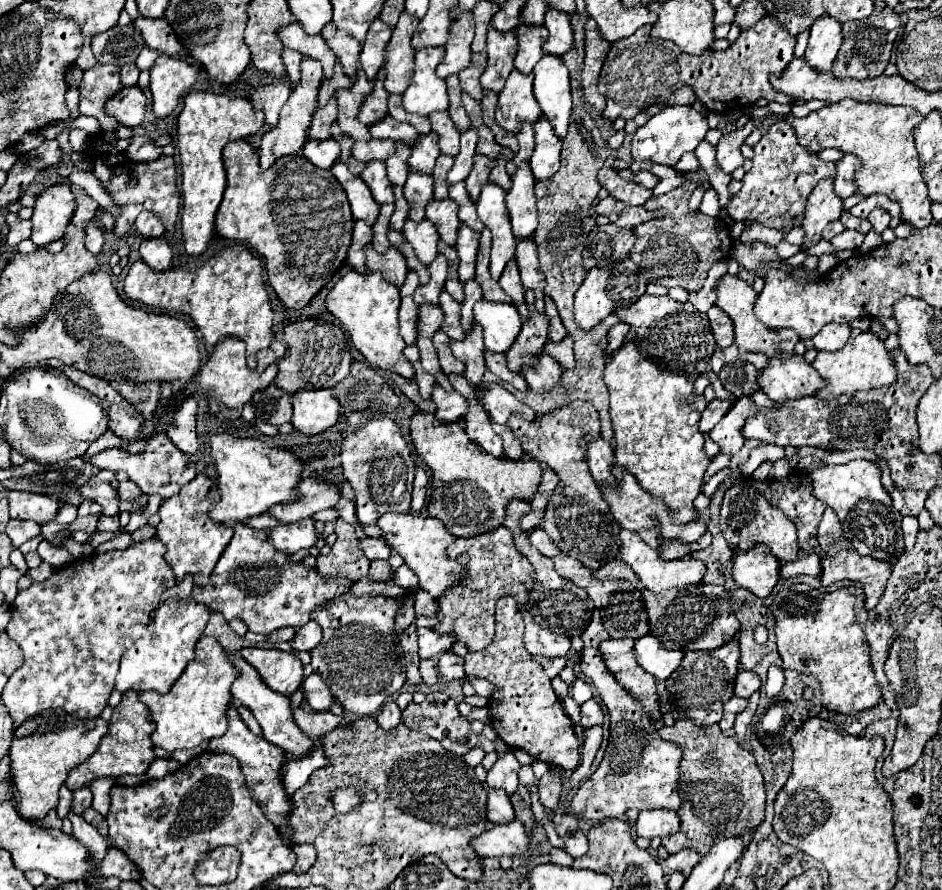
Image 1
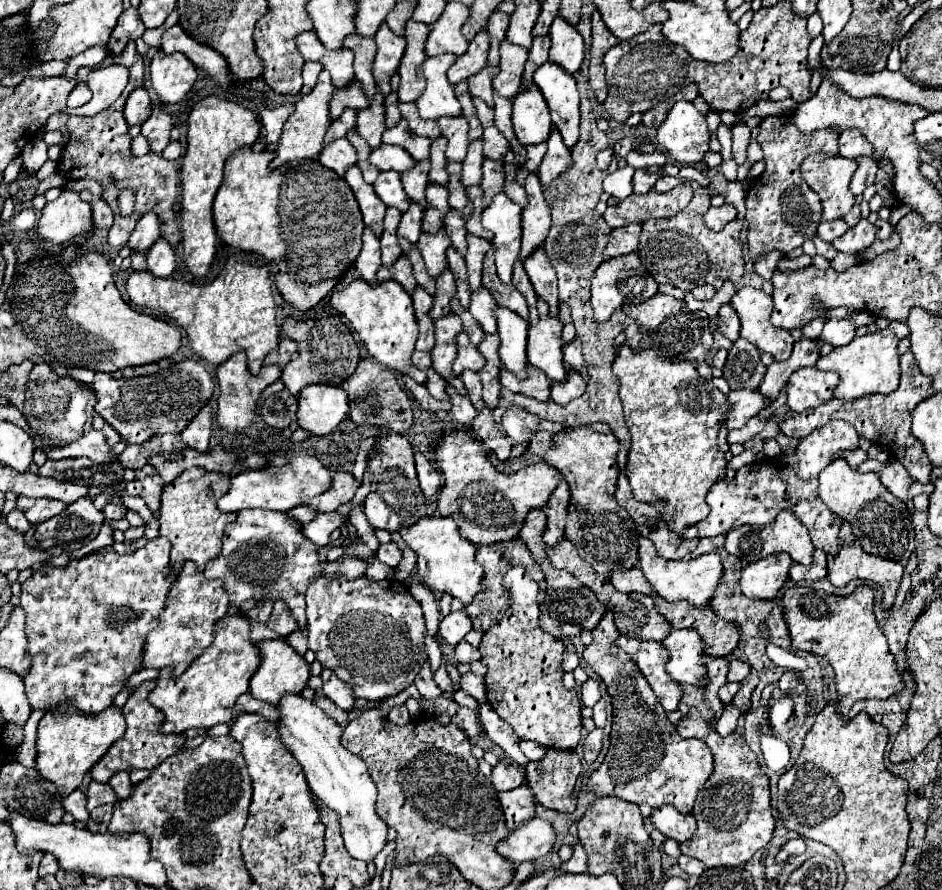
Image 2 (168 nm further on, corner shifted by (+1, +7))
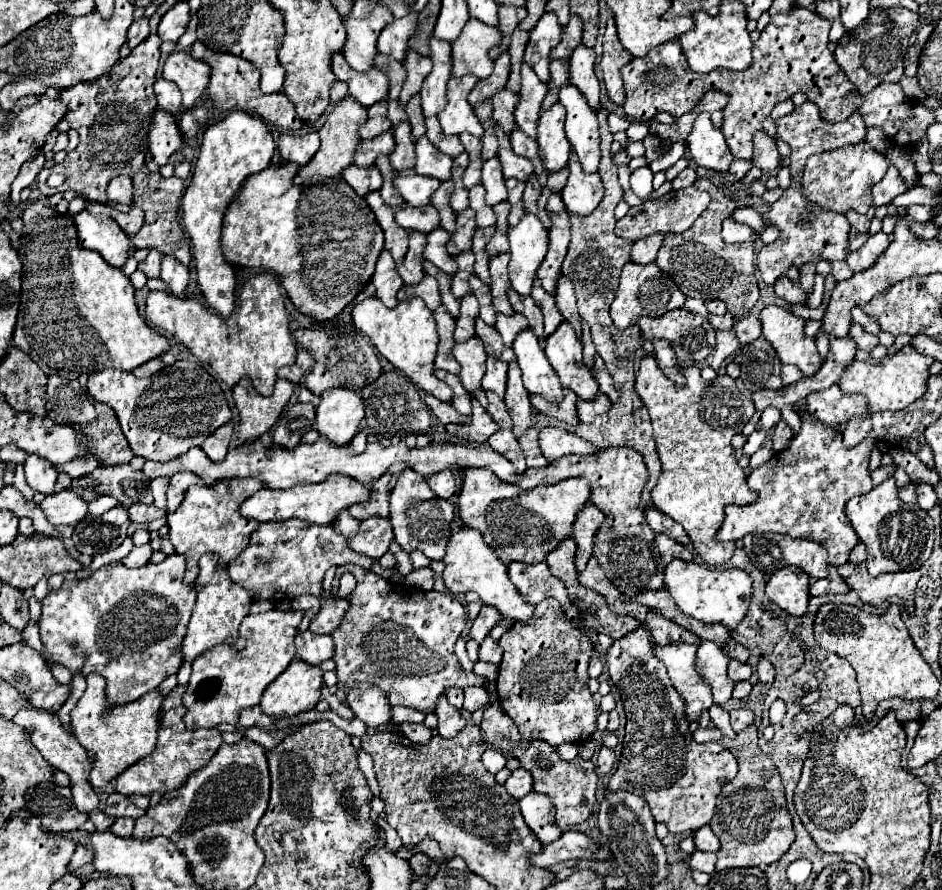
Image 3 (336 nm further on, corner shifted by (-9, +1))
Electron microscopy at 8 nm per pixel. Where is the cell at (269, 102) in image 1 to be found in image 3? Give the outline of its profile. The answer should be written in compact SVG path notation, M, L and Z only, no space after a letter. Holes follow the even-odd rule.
M282 133L278 139L278 151L284 161L294 161L298 165L306 165L310 157L318 151L318 135L316 133Z

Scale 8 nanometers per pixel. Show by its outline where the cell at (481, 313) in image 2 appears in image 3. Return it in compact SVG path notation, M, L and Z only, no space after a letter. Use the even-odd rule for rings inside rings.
M498 313L496 315L496 331L502 335L502 341L506 347L512 345L514 337L524 329L528 327L528 321L522 313L512 313L512 315L504 315L504 313Z

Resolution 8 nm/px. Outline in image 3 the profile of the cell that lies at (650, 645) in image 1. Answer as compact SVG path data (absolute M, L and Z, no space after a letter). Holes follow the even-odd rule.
M702 641L698 645L696 669L700 671L704 683L712 689L714 703L722 705L732 697L734 681L730 681L730 677L726 673L726 669L728 669L726 653L722 653L722 649L718 649L718 645L714 645L710 641Z

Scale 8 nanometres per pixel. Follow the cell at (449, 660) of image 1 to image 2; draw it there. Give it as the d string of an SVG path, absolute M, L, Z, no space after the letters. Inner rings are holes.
M462 641L456 645L456 661L458 663L472 663L472 661L478 661L482 655L478 651L478 647L472 647L470 643Z

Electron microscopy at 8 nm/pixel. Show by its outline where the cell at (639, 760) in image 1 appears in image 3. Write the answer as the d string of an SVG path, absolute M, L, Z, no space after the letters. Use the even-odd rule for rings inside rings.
M638 627L624 637L616 639L612 647L606 651L606 667L612 683L620 689L620 697L624 701L626 711L626 735L624 735L624 747L618 761L616 771L612 773L608 781L610 791L628 791L634 795L640 795L646 799L646 803L652 809L652 815L656 821L664 821L672 833L686 833L700 829L710 823L714 815L714 805L720 789L732 781L738 773L738 765L734 755L718 745L718 743L694 743L688 719L682 709L682 699L670 685L670 679L666 677L666 667L650 653L652 649L652 637L644 627Z

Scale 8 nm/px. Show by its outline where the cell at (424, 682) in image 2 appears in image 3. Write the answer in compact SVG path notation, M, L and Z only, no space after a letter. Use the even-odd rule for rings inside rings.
M440 695L436 701L436 717L438 717L438 733L442 737L454 737L458 731L464 729L466 719L462 717L462 713L452 707L446 699L446 695Z

